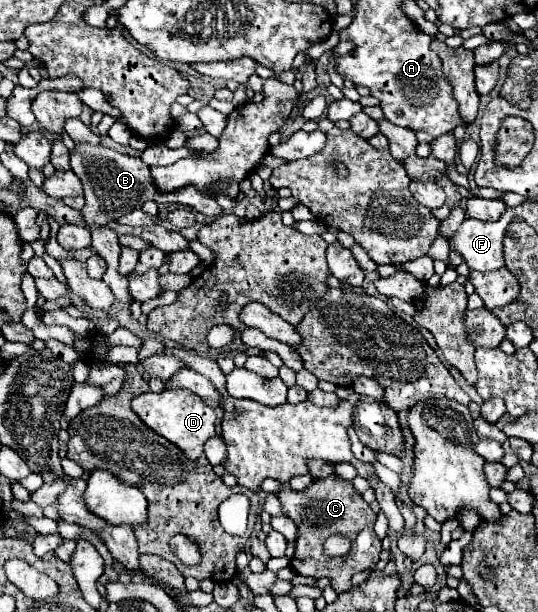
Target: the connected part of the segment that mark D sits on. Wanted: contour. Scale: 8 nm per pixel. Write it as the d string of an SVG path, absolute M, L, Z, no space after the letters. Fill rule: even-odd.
M162 390L162 392L146 392L132 400L132 410L138 418L150 426L154 432L174 442L190 460L198 460L204 456L202 446L216 434L216 412L210 408L200 396L194 396L186 390Z

